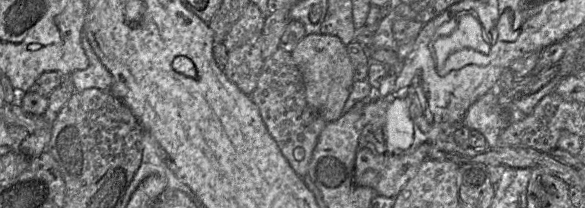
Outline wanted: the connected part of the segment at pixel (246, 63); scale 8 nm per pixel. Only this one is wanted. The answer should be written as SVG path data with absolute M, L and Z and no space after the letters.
M262 33L256 34L241 46L229 51L228 59L223 72L244 94L250 96L255 90L258 78L264 63L262 57Z

